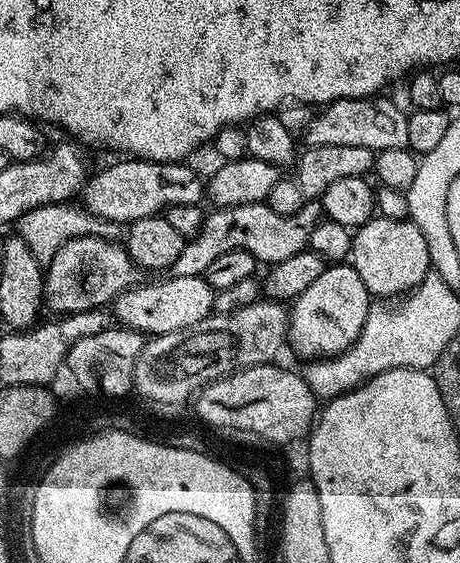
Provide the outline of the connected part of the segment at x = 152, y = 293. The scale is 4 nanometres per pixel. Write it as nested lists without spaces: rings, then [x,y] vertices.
[[[173,276],[168,280],[158,278],[154,284],[137,283],[128,288],[112,301],[110,312],[116,316],[125,328],[132,328],[135,332],[143,332],[145,337],[151,338],[170,334],[174,330],[182,330],[197,324],[199,320],[206,320],[214,312],[214,298],[216,292],[203,276]]]

